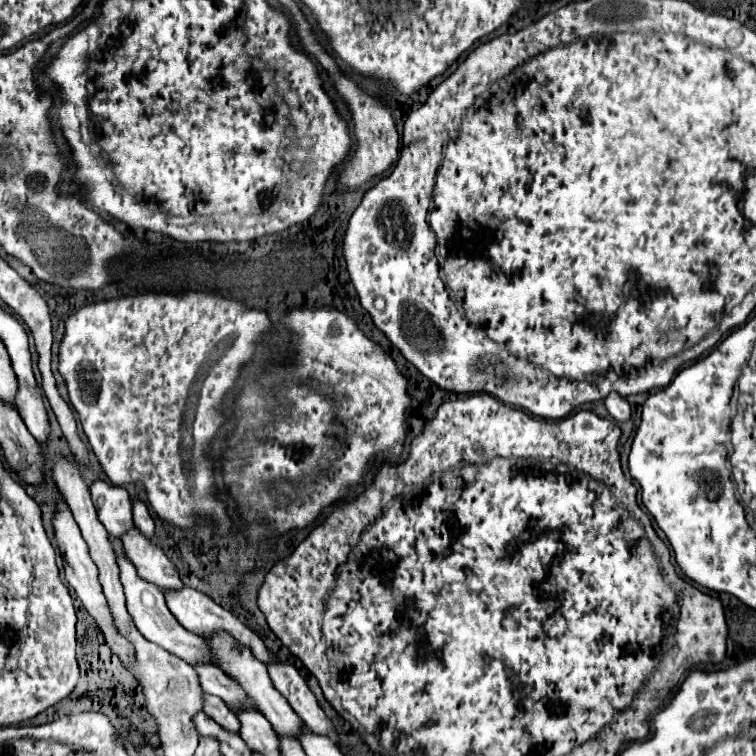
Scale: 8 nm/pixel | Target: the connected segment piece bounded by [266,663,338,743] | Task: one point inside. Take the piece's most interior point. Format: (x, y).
(285, 678)

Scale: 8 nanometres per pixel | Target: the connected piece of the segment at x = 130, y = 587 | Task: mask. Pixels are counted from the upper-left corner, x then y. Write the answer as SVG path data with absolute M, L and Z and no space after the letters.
M116 555L116 563L120 569L120 581L124 585L124 595L126 595L126 605L128 605L128 613L134 619L134 625L138 627L138 631L152 643L164 647L166 651L178 655L180 659L188 661L188 663L212 663L208 659L208 647L204 645L204 639L186 631L176 617L168 611L166 603L164 603L164 595L160 591L160 587L144 581L138 577L136 567L132 565L132 561L126 555Z

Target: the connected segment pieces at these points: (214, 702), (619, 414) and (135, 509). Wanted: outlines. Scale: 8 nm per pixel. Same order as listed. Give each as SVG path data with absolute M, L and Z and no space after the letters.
M204 693L204 713L208 715L208 717L212 717L218 725L222 725L224 729L228 729L228 731L238 731L238 727L240 727L240 723L238 723L238 719L236 719L236 715L226 707L226 703L220 699L220 697L216 697L216 695L208 695L208 693Z
M610 393L604 399L604 405L606 405L612 419L616 419L616 421L628 421L630 419L630 405L624 397L620 397L616 393Z
M132 499L132 513L134 513L134 525L140 527L140 531L146 537L154 535L154 521L148 513L148 507L140 499Z

